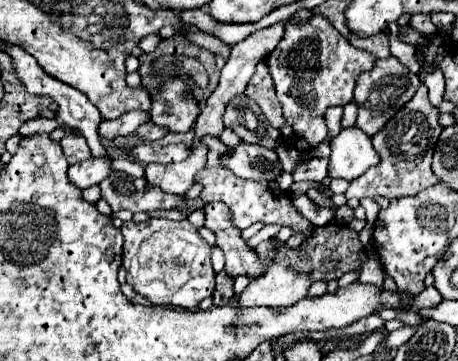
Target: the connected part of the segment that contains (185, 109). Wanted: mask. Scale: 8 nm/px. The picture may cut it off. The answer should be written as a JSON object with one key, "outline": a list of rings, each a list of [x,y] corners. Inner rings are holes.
{"outline":[[[172,76],[172,80],[166,80],[158,94],[152,98],[152,122],[158,126],[164,126],[168,132],[186,132],[194,126],[196,116],[200,114],[200,104],[194,98],[190,86],[188,86],[188,78],[186,76]]]}

